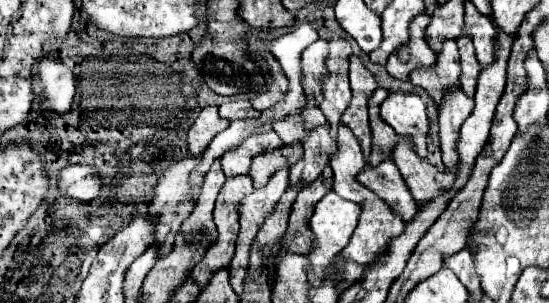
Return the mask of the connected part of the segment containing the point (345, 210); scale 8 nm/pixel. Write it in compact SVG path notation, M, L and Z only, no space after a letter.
M329 192L327 196L323 196L317 206L315 206L315 212L309 220L311 224L311 230L313 230L313 248L309 250L307 258L311 262L311 268L309 268L309 282L313 286L319 286L319 282L323 280L323 272L325 268L331 264L331 258L335 254L339 254L347 244L349 244L349 238L357 226L357 220L359 220L359 214L361 214L361 208L359 204L351 202L351 200L345 200L341 196L337 196L335 192Z

